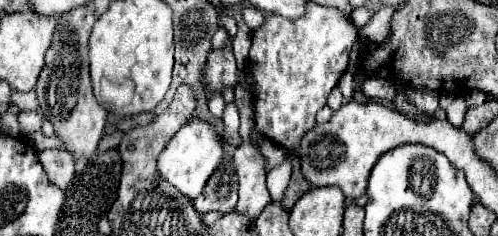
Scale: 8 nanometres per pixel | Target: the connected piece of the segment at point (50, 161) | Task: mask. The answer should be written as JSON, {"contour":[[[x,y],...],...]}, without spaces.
{"contour":[[[46,149],[38,153],[40,163],[44,165],[44,171],[48,179],[58,185],[60,189],[66,189],[72,183],[74,177],[74,159],[64,149]]]}

